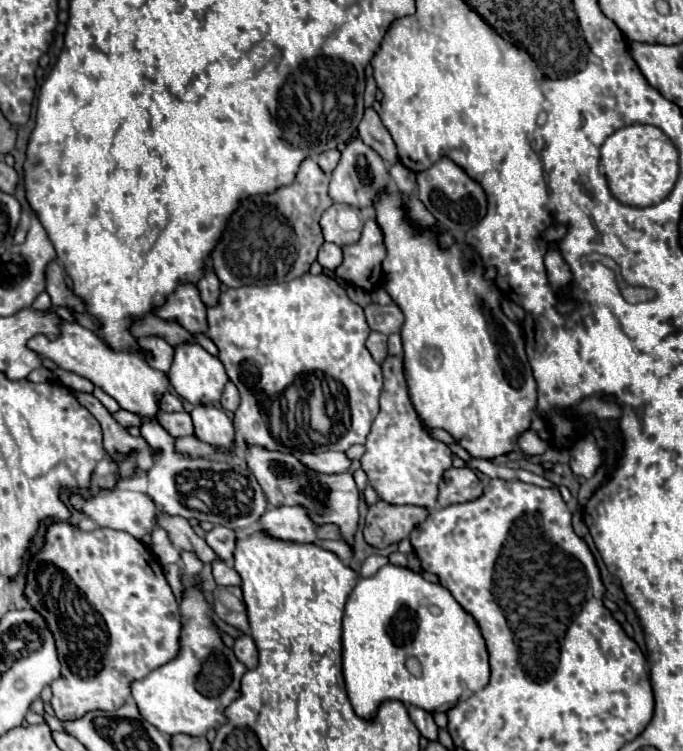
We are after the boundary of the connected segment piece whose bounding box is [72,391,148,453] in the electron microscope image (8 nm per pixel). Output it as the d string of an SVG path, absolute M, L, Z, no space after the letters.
M72 391L80 403L96 417L96 421L102 425L104 431L104 447L108 453L112 451L130 451L130 449L138 449L148 451L148 445L144 443L142 437L130 437L122 425L118 425L118 421L114 421L114 417L108 413L108 409L92 395L92 393L78 393Z

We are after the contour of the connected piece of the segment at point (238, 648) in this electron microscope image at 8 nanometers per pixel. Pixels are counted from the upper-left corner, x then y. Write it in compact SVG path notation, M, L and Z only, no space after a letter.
M240 635L236 641L234 641L234 655L238 661L242 661L248 669L254 669L256 663L258 663L258 651L256 651L256 645L252 641L250 635Z

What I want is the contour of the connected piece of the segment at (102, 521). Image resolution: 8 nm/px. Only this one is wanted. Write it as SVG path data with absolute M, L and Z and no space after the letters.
M112 489L112 491L100 491L96 497L88 497L88 499L72 495L70 503L76 509L82 509L88 517L92 517L100 527L126 531L136 539L142 539L146 533L152 533L158 527L156 519L160 515L160 509L156 507L156 503L146 493L136 493L136 491L126 491L126 489Z

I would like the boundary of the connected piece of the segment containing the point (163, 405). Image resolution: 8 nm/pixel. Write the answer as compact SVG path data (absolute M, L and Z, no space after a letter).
M166 393L166 395L164 395L164 399L160 401L160 409L162 409L162 411L166 411L166 413L174 413L174 411L182 411L184 407L182 407L182 401L180 401L178 397L174 397L174 395Z

